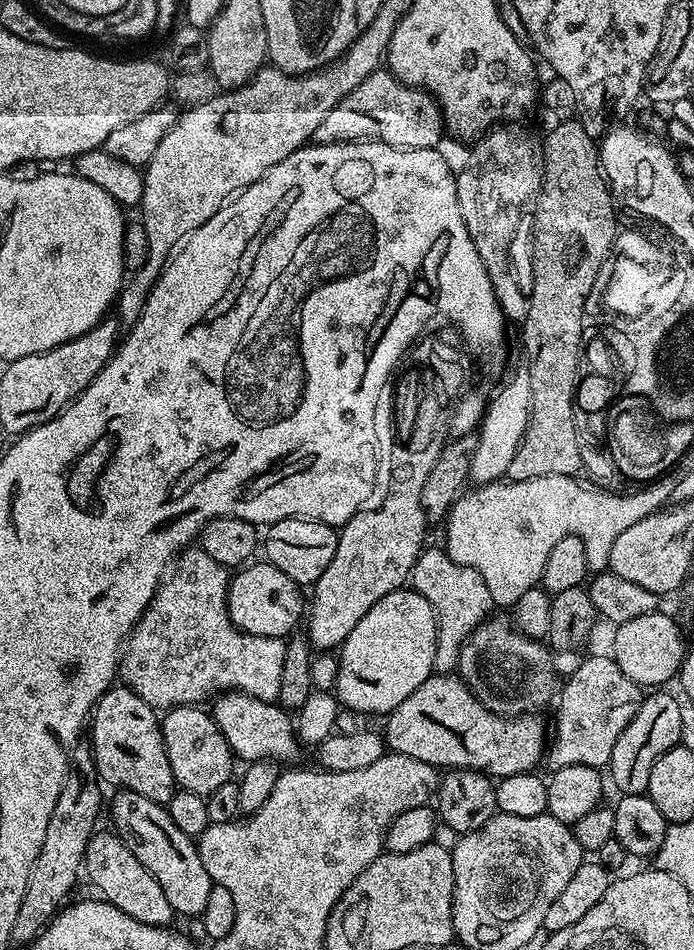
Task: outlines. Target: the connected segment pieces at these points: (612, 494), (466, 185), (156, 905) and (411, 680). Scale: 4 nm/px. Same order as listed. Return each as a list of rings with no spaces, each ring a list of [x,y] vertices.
[[[538,476],[526,481],[493,482],[482,484],[465,491],[460,499],[448,509],[448,533],[442,541],[443,547],[450,558],[462,566],[473,567],[482,574],[486,587],[490,590],[493,605],[508,604],[514,606],[526,590],[540,584],[540,575],[544,572],[546,558],[550,550],[554,550],[554,542],[567,536],[577,536],[586,546],[586,562],[589,573],[595,574],[608,568],[610,549],[622,530],[632,526],[651,512],[663,509],[672,500],[672,491],[677,482],[677,477],[664,476],[653,484],[637,490],[633,496],[619,496],[616,490],[605,490],[591,483],[579,484],[579,479],[573,476]]]
[[[497,126],[491,132],[479,137],[471,145],[472,153],[464,164],[464,169],[456,172],[456,189],[458,190],[458,210],[462,214],[462,222],[474,242],[474,250],[478,250],[478,258],[482,258],[482,266],[490,278],[490,286],[494,286],[494,294],[504,312],[505,321],[523,325],[527,318],[529,295],[522,292],[515,275],[512,273],[510,244],[521,221],[525,219],[524,204],[531,205],[537,199],[542,183],[542,156],[538,144],[524,132],[515,132],[512,126]]]
[[[100,830],[93,833],[87,844],[82,869],[85,877],[88,876],[101,891],[101,897],[109,904],[118,906],[124,913],[140,922],[146,922],[147,925],[167,927],[172,922],[170,920],[175,919],[176,913],[166,899],[161,884],[146,870],[146,866],[131,854],[129,847],[122,843],[117,834],[108,832]]]
[[[401,590],[374,602],[338,649],[340,665],[334,687],[337,701],[345,709],[353,708],[368,716],[383,717],[392,712],[433,676],[436,634],[435,610],[422,594]]]

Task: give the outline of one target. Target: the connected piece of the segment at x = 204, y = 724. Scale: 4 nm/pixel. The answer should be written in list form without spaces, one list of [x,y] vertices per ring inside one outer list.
[[[179,704],[163,713],[160,729],[166,746],[166,758],[170,758],[170,770],[174,770],[177,789],[207,797],[218,786],[233,779],[234,753],[226,742],[211,711],[190,704]]]

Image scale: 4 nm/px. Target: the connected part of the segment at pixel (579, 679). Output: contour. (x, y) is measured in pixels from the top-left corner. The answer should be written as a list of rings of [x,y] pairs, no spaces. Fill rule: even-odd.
[[[611,655],[592,656],[582,661],[573,670],[572,677],[565,684],[563,681],[558,692],[556,729],[553,732],[551,729],[550,743],[546,748],[549,769],[566,766],[607,769],[614,754],[614,742],[618,742],[618,734],[622,734],[622,730],[626,730],[634,718],[641,699],[641,685],[626,678]]]

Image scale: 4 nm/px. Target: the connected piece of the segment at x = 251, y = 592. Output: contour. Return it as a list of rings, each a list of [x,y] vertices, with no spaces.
[[[267,562],[241,567],[228,582],[228,613],[242,631],[255,636],[287,637],[306,612],[306,600],[300,597],[301,585],[295,584],[278,566]]]

